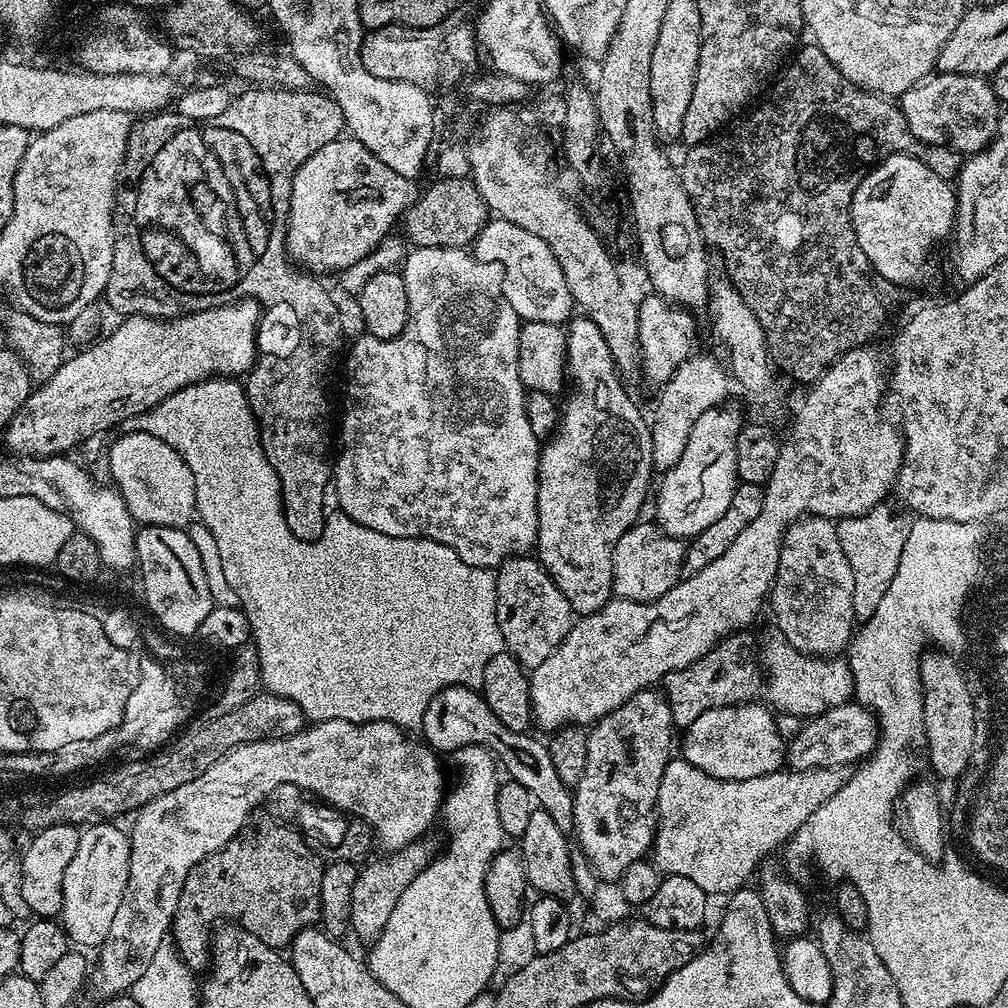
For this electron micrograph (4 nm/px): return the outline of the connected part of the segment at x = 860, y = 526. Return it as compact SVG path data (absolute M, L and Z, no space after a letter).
M876 505L868 512L851 516L836 524L839 545L850 565L854 585L851 590L851 608L853 617L860 622L868 620L878 602L884 596L896 570L906 542L909 525L894 516L888 506Z

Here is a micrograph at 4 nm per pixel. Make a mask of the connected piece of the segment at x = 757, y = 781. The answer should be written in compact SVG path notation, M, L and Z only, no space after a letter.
M683 758L669 759L666 770L662 770L662 780L658 786L658 823L656 838L650 849L651 863L655 864L661 873L698 882L698 886L702 886L702 890L709 894L731 894L743 889L747 885L744 883L753 879L761 860L771 857L772 851L779 844L787 845L806 822L806 818L810 818L810 814L814 814L814 810L818 810L822 802L830 802L830 798L834 798L834 794L838 794L838 790L846 786L852 771L851 767L840 765L811 768L802 772L779 770L742 781L728 781L719 780L696 769Z

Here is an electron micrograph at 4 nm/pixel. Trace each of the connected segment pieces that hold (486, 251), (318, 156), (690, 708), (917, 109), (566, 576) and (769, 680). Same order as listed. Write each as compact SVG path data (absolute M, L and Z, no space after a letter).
M492 218L476 235L474 255L481 264L497 264L504 271L500 288L498 284L499 295L519 314L521 321L563 325L573 315L574 301L558 258L554 258L550 246L546 246L538 234L530 234L530 230L514 226L514 222Z
M341 138L334 142L326 142L326 146L322 146L318 150L314 150L312 154L300 166L292 179L292 194L288 197L288 207L286 215L288 215L288 224L286 223L286 247L288 255L299 267L313 273L321 274L320 272L334 272L340 274L345 268L352 266L360 259L366 258L376 247L386 240L388 231L392 227L397 227L398 221L403 217L404 211L408 209L413 200L418 195L418 188L411 179L398 174L394 170L390 170L390 166L386 166L386 162L382 162L378 158L374 158L374 154L370 154L370 150L366 146L362 146L362 142L351 138Z
M733 634L725 636L702 658L698 658L688 668L672 672L662 681L662 694L672 715L673 725L685 730L700 714L716 707L730 707L732 704L747 704L756 691L762 688L762 672L752 665L752 652L741 637Z
M961 72L929 74L899 97L898 107L921 144L944 144L961 154L971 154L981 152L996 134L998 101L991 83L982 76Z
M587 318L579 319L573 319L566 328L566 368L570 373L570 388L572 384L572 393L568 396L569 404L565 406L561 416L559 413L554 435L547 441L549 444L545 443L541 447L536 466L538 528L534 552L540 564L547 570L548 577L556 583L556 588L566 598L573 613L587 614L597 612L609 599L612 546L627 528L641 519L640 507L647 496L649 499L648 479L654 473L654 465L649 421L640 417L635 402L616 381L616 376L612 373L614 357L596 323Z
M776 634L773 637L765 642L764 658L760 661L764 671L764 694L767 694L767 703L771 707L776 706L780 711L799 718L811 718L834 705L845 703L851 697L847 661L812 657L784 642L782 636Z

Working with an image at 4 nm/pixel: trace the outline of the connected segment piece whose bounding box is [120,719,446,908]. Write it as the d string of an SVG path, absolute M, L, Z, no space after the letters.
M328 719L282 739L259 740L232 747L198 778L159 795L135 813L132 830L128 832L129 874L120 904L128 904L128 908L136 908L136 904L178 904L186 875L193 866L236 836L253 812L267 801L274 786L284 783L298 787L303 793L316 795L312 796L340 812L365 820L372 827L373 839L383 853L396 852L421 839L441 811L446 794L444 774L437 753L420 744L414 748L403 732L399 725L387 720L358 724L346 719Z

